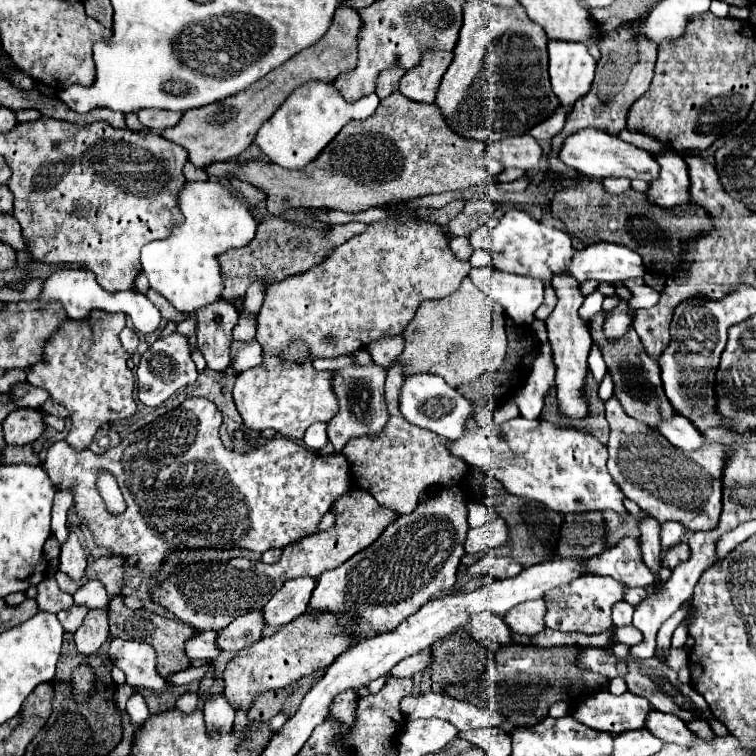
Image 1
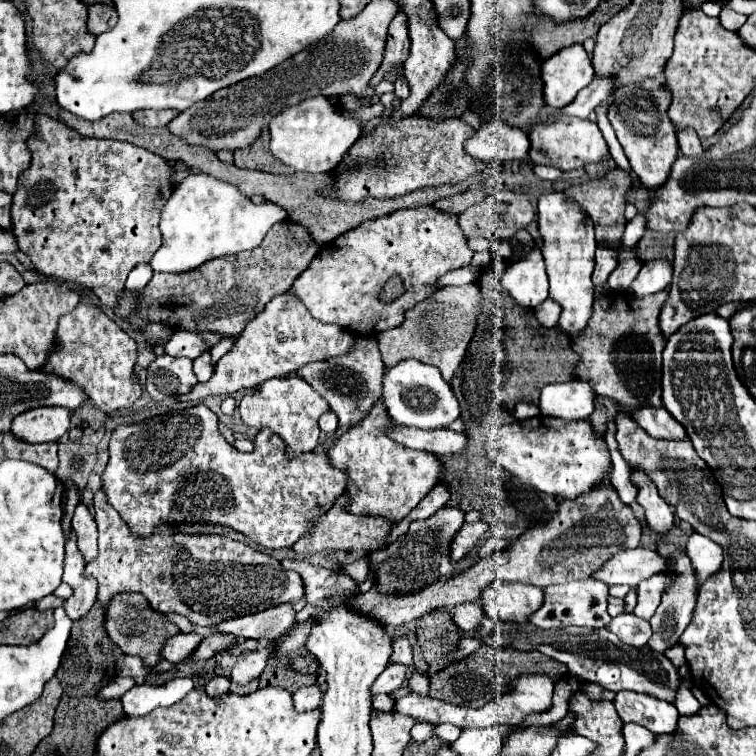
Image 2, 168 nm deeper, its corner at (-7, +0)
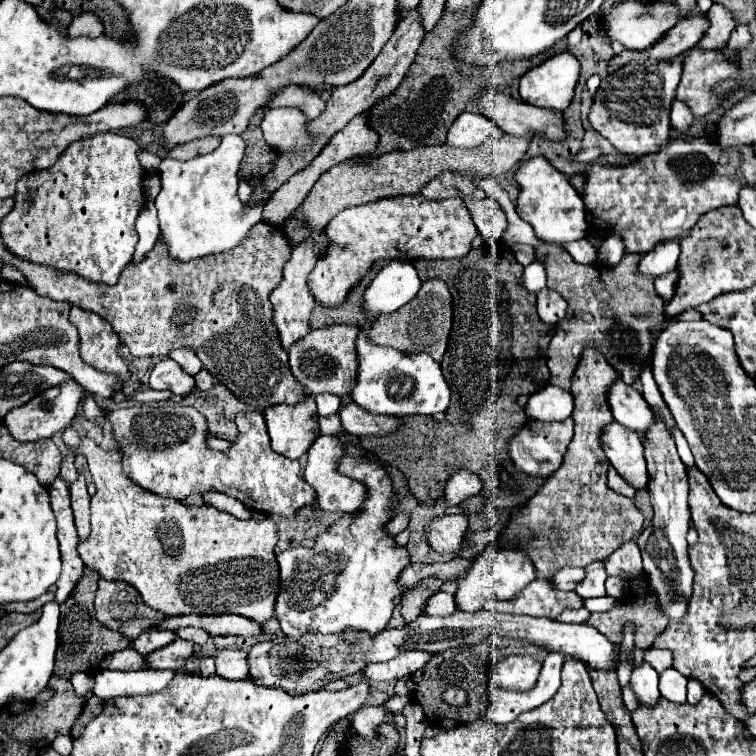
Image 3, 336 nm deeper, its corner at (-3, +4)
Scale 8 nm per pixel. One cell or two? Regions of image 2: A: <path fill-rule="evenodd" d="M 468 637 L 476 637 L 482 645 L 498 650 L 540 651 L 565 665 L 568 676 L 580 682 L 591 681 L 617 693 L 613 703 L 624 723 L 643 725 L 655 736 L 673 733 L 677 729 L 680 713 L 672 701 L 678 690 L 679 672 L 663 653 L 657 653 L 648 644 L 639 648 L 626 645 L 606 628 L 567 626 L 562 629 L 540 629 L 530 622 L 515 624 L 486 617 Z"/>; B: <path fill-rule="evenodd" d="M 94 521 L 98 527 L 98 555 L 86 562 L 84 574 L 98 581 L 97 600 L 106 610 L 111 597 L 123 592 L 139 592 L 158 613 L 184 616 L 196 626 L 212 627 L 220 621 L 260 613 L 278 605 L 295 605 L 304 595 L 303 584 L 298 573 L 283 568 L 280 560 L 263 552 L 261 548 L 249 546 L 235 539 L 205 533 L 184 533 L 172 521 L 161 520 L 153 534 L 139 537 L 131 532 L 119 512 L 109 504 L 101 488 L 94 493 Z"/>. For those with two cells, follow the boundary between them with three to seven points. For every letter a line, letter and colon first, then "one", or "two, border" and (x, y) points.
A: two, border (617, 693), (624, 689), (647, 692), (662, 700), (671, 702)
B: one

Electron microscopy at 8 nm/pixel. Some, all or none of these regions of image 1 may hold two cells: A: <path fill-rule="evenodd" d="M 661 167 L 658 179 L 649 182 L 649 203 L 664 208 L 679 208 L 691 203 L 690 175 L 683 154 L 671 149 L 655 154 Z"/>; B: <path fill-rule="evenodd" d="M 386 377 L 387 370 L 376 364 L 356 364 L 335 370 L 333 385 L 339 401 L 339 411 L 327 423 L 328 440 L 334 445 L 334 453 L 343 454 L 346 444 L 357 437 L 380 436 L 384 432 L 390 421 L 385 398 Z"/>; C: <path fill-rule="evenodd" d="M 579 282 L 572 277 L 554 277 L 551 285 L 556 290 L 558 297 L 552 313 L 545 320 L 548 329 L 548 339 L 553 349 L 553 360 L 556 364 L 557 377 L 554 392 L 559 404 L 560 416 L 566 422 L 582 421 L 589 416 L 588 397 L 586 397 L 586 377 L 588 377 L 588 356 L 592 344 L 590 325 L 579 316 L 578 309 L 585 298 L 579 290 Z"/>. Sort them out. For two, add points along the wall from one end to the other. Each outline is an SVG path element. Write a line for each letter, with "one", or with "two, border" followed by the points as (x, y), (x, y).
A: one
B: one
C: one

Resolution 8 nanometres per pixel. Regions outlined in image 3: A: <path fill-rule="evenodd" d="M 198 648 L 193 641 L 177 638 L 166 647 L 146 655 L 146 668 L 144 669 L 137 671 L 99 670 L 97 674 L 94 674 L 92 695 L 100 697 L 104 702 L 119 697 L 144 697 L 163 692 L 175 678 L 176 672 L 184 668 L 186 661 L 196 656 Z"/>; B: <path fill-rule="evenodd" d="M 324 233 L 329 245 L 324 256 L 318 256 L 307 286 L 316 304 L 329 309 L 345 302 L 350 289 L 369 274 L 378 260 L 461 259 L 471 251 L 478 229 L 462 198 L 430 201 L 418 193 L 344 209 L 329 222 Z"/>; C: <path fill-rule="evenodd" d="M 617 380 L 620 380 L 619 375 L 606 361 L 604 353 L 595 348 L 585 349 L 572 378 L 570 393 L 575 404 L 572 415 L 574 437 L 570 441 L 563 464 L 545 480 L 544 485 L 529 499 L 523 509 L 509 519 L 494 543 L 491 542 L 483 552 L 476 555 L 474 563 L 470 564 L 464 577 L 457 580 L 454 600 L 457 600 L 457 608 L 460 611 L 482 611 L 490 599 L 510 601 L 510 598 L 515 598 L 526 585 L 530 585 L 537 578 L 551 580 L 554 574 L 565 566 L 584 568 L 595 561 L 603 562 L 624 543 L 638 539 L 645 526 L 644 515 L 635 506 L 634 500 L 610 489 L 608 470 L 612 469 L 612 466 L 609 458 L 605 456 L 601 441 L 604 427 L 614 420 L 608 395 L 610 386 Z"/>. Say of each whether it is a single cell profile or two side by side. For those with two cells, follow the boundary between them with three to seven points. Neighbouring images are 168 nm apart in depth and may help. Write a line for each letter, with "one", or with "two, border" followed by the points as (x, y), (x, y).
A: two, border (146, 668), (172, 669), (175, 672)
B: one
C: two, border (493, 543), (502, 548), (520, 549), (532, 562), (538, 577)

